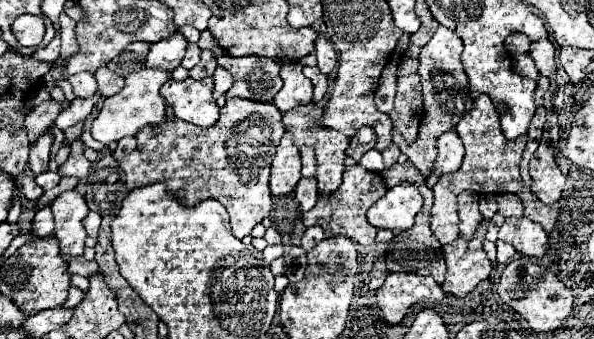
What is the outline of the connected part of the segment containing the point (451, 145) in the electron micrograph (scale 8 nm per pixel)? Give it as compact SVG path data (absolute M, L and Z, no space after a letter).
M455 130L451 132L443 132L443 136L437 138L437 148L439 148L439 154L435 158L435 176L431 176L427 180L427 187L432 189L437 182L437 178L445 172L455 172L461 162L463 162L463 154L465 154L465 148L463 148L463 142L461 138L457 136Z

